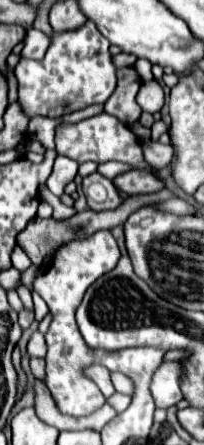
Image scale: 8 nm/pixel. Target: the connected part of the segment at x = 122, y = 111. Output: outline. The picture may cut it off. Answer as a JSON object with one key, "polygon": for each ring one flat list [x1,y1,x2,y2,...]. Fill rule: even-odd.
{"polygon":[[119,68,119,82,111,98,105,102,105,112,119,118,125,124,133,124,141,116,141,108,135,102,137,90,141,86,141,78,135,68]]}

